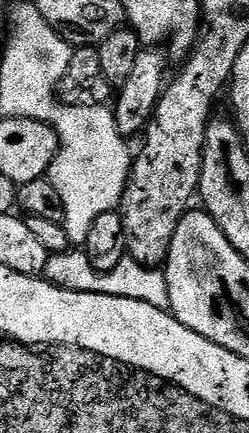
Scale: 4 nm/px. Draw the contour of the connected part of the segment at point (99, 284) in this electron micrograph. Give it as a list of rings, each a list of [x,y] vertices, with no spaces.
[[[72,249],[56,255],[48,254],[42,278],[66,291],[97,293],[109,297],[125,297],[129,301],[145,301],[145,305],[153,305],[162,311],[170,312],[171,309],[166,274],[154,267],[141,265],[130,257],[123,259],[117,269],[99,271],[89,261],[86,250]]]

